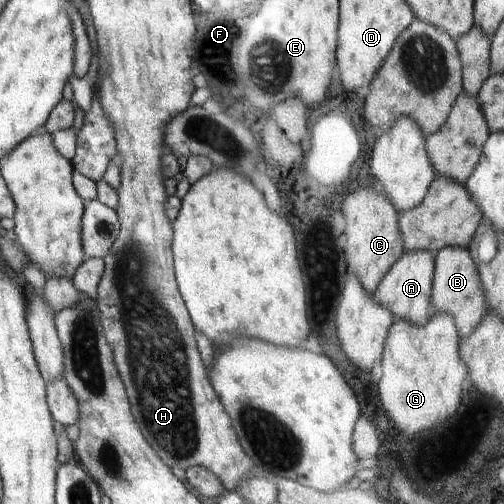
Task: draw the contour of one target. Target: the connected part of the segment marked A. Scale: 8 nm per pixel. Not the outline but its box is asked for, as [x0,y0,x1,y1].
[373,250,435,326]

